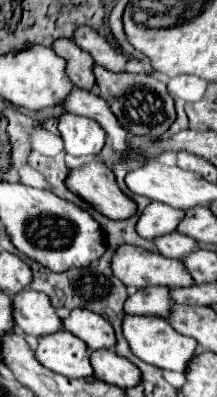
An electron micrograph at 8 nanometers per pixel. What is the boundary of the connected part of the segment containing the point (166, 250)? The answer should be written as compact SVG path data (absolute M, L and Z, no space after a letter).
M172 232L168 236L160 236L154 240L156 250L166 256L166 258L176 258L176 260L184 260L192 250L198 248L196 240L192 240L190 236L184 236L180 232Z

